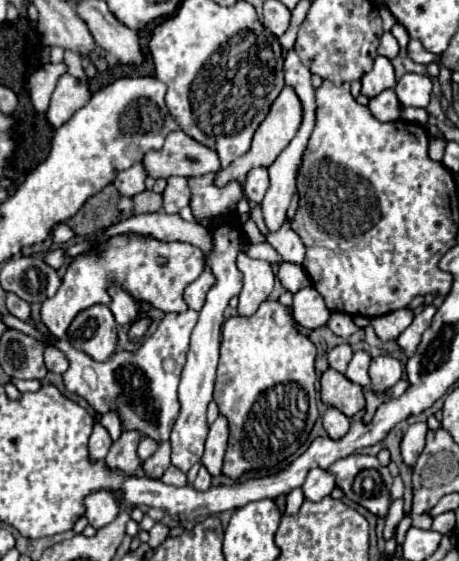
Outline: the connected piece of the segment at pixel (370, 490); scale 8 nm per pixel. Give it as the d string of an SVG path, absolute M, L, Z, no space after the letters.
M351 454L335 462L329 472L335 474L337 486L349 500L365 506L377 518L389 514L389 490L393 486L393 476L389 474L387 466L379 464L375 456Z

